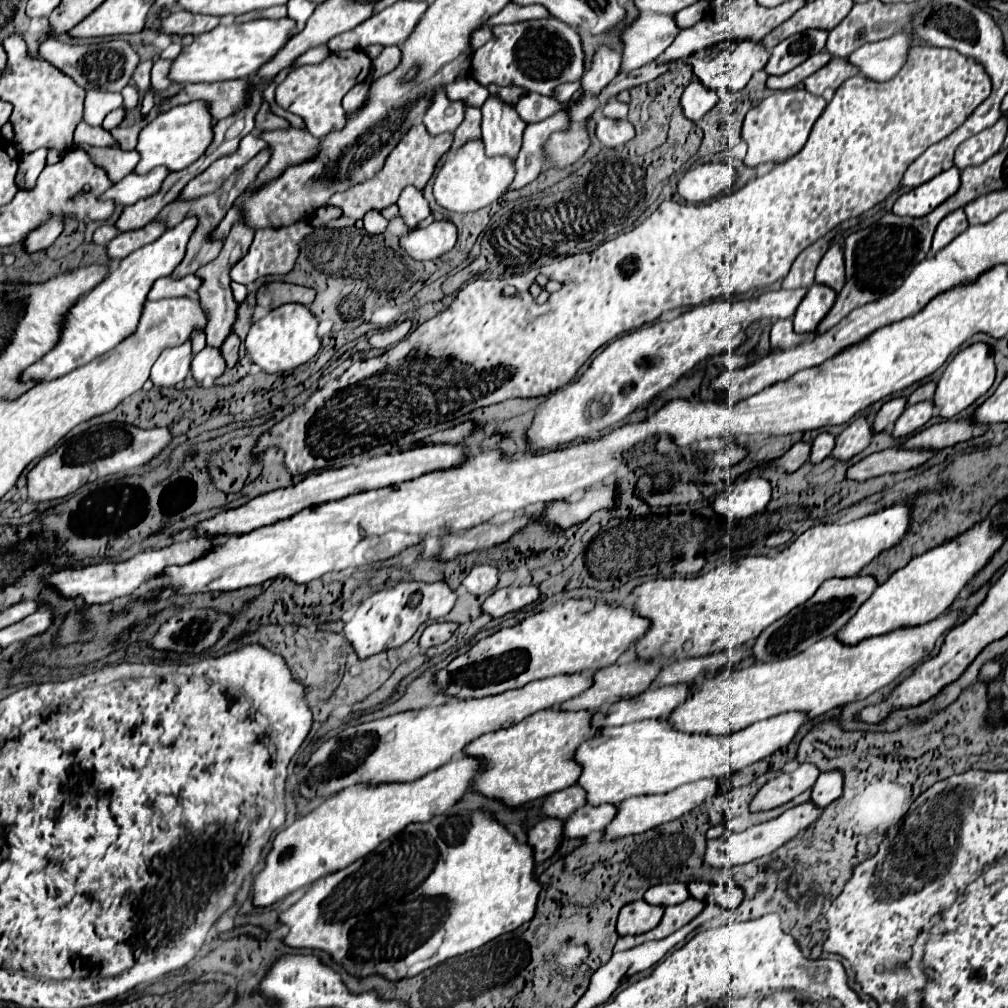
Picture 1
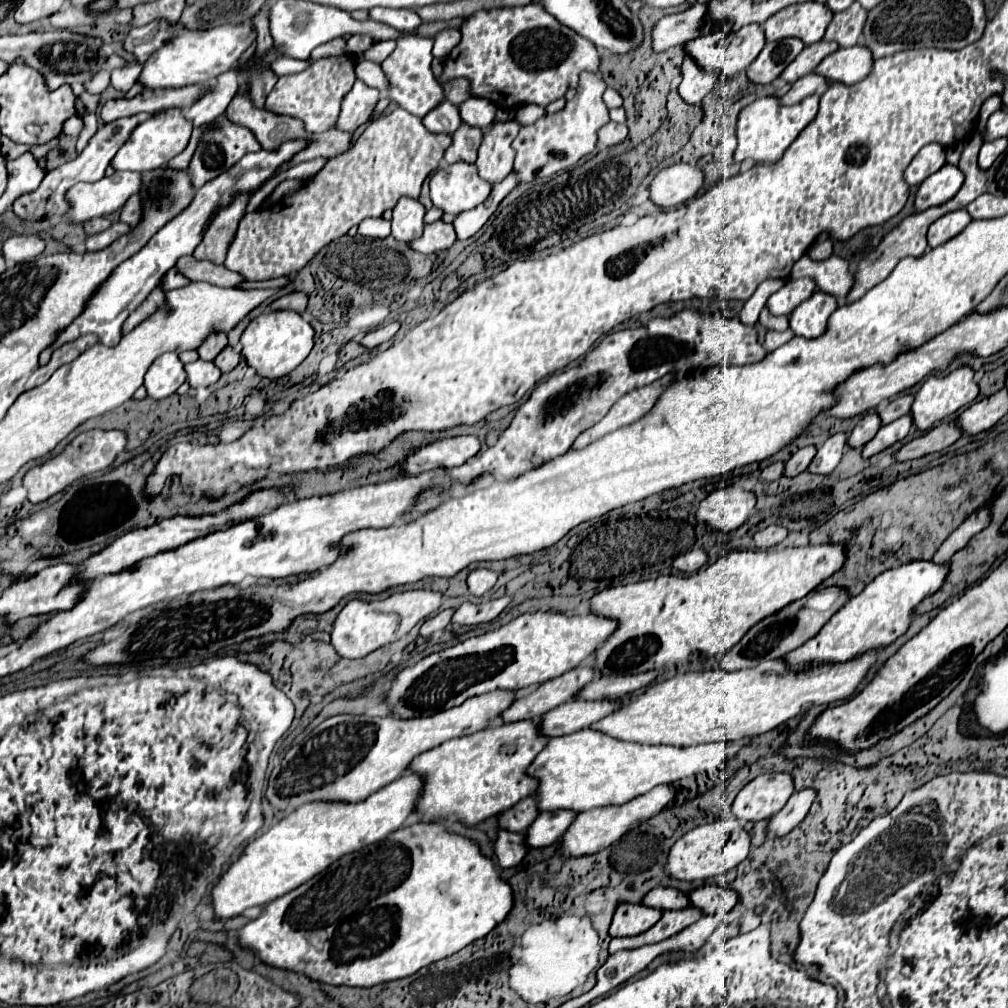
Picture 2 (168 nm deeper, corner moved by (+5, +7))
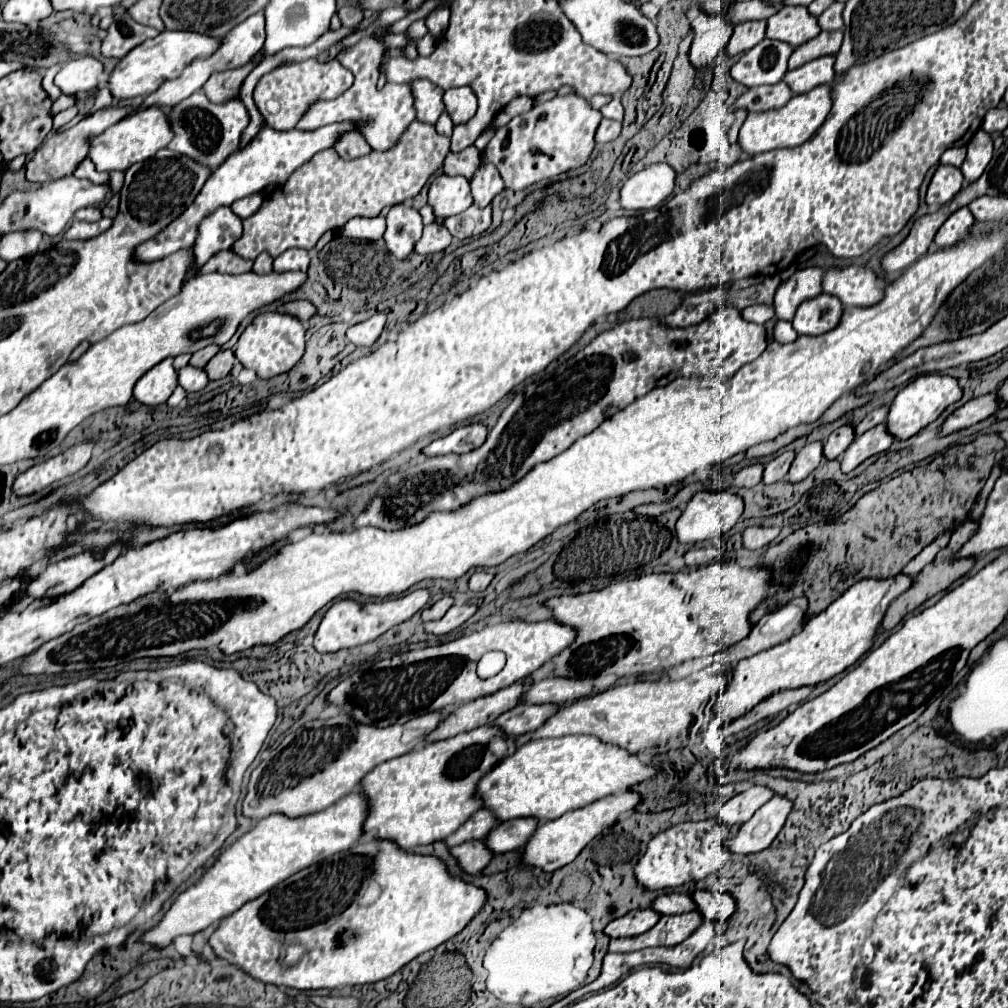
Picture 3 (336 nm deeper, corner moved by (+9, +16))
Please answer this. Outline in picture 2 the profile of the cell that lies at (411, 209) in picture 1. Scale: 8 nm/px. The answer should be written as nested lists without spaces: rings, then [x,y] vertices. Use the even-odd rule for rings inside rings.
[[[400,197],[396,207],[394,207],[394,217],[392,217],[392,235],[398,241],[412,241],[422,235],[422,225],[424,225],[424,205],[418,199],[412,197]]]

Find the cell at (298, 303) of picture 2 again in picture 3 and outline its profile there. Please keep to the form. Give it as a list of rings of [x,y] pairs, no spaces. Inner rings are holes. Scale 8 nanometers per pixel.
[[[294,300],[294,302],[284,304],[284,312],[302,320],[302,322],[308,322],[316,314],[316,308],[308,300]]]

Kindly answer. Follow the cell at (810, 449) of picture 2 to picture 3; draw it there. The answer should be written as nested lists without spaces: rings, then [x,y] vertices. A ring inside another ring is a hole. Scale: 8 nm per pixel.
[[[790,450],[778,454],[772,462],[766,464],[764,474],[762,474],[762,482],[764,482],[764,484],[774,484],[774,482],[782,480],[782,478],[786,476],[792,460],[794,460],[794,452],[790,452]]]

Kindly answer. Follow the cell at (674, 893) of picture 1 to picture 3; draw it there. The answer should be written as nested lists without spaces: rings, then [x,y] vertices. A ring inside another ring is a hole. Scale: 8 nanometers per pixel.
[[[664,894],[664,896],[658,896],[654,900],[654,906],[652,906],[658,914],[662,916],[674,916],[674,914],[684,914],[684,912],[692,912],[696,910],[696,904],[694,900],[688,896],[688,894]]]

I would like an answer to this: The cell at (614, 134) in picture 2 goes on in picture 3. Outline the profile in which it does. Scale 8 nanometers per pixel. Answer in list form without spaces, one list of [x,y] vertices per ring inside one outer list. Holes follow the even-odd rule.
[[[604,118],[604,120],[600,122],[598,130],[596,130],[596,142],[598,142],[598,144],[606,144],[606,142],[614,140],[614,138],[620,134],[620,128],[622,128],[620,122],[606,120],[606,118]]]

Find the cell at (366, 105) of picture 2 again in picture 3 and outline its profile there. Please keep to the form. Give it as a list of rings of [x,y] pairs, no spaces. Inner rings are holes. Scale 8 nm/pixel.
[[[364,36],[358,44],[354,44],[352,48],[342,50],[336,60],[342,66],[348,66],[348,70],[352,70],[354,74],[354,84],[338,98],[334,100],[316,100],[314,104],[310,104],[310,108],[304,112],[302,120],[298,120],[296,128],[298,130],[316,130],[320,126],[326,124],[334,124],[334,122],[344,122],[344,120],[366,120],[366,140],[372,146],[372,150],[390,150],[398,138],[404,134],[404,130],[408,128],[408,124],[412,124],[412,120],[416,118],[414,112],[414,96],[412,96],[412,88],[410,84],[384,84],[382,88],[378,88],[378,68],[380,68],[380,58],[382,58],[382,42],[374,36]]]

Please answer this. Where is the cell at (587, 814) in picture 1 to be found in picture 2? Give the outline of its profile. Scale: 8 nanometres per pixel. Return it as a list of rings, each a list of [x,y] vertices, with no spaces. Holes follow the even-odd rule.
[[[558,809],[554,813],[540,813],[538,819],[526,829],[528,847],[548,847],[556,843],[568,825],[574,821],[578,813],[570,813],[570,809]]]

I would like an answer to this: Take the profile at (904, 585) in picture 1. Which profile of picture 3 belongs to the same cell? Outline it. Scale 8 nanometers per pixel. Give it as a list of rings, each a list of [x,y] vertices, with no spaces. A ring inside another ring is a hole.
[[[898,574],[886,580],[860,580],[850,590],[846,590],[838,600],[834,600],[826,610],[822,610],[818,616],[812,616],[804,624],[800,634],[792,636],[790,640],[778,646],[758,652],[752,658],[738,662],[734,670],[744,670],[744,684],[736,684],[736,686],[742,686],[744,690],[732,692],[736,694],[736,698],[734,696],[730,698],[726,692],[726,710],[722,706],[716,708],[714,718],[720,718],[722,724],[732,722],[734,718],[740,718],[742,714],[750,712],[762,700],[766,700],[768,696],[780,690],[816,686],[844,672],[864,652],[868,652],[890,602],[896,596],[900,596],[906,588],[910,588],[910,584],[912,578],[906,574]]]

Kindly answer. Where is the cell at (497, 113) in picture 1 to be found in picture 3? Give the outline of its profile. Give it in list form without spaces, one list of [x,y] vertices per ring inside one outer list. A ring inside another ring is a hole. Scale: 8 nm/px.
[[[480,164],[470,186],[472,186],[474,204],[480,208],[486,208],[494,200],[494,196],[504,190],[502,178],[500,178],[498,170],[494,168],[494,164]]]

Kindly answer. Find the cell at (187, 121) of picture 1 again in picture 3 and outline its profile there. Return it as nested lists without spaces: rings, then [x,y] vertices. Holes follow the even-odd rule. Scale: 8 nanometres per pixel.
[[[146,108],[146,110],[140,110],[136,114],[130,114],[130,116],[122,118],[114,126],[106,128],[102,134],[92,136],[88,140],[90,142],[88,158],[94,162],[96,170],[100,170],[100,172],[112,172],[112,170],[126,172],[126,168],[130,168],[132,164],[148,160],[160,148],[166,148],[168,142],[172,140],[172,136],[174,134],[170,130],[166,114],[158,108]]]

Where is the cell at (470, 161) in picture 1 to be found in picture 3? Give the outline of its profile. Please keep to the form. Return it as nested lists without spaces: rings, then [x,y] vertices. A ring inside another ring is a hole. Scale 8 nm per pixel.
[[[438,176],[430,184],[428,204],[434,208],[436,220],[446,220],[472,206],[470,184],[462,176]]]

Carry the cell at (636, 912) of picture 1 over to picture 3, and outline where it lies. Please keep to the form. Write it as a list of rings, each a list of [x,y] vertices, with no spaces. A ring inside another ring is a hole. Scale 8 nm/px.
[[[634,910],[622,918],[612,920],[604,932],[610,938],[632,938],[648,932],[658,920],[660,920],[660,914],[656,914],[654,910]]]

